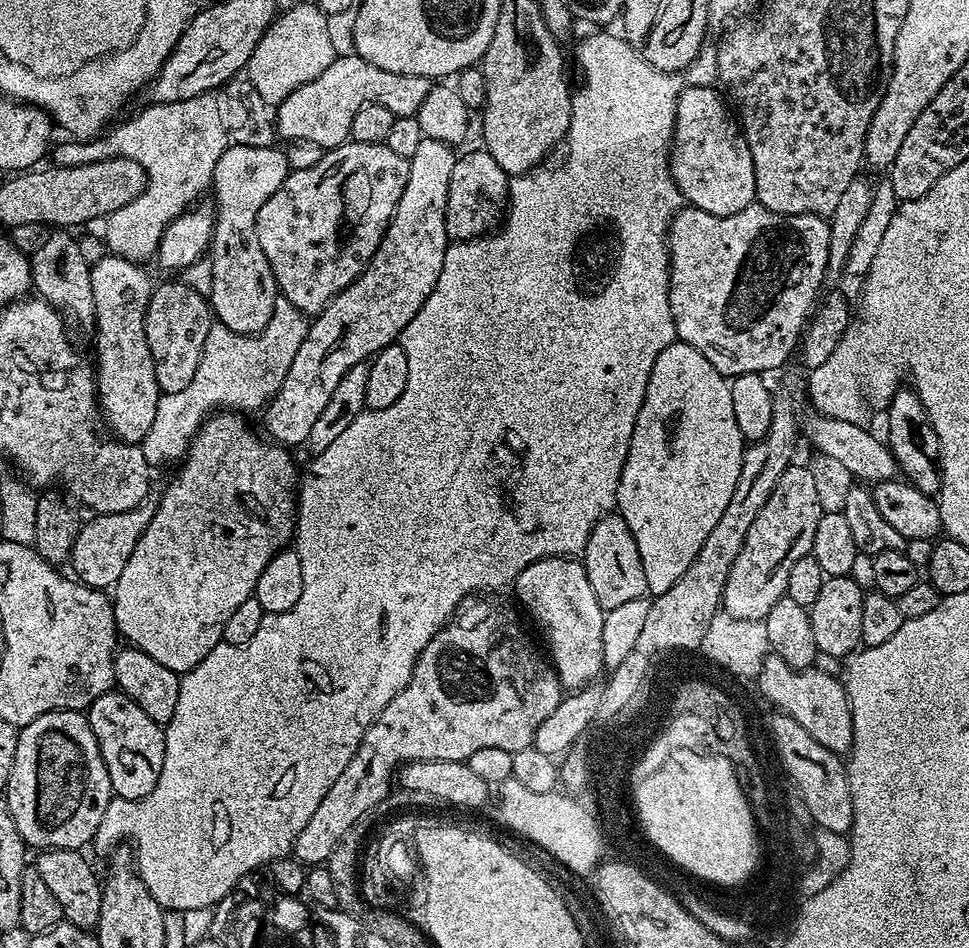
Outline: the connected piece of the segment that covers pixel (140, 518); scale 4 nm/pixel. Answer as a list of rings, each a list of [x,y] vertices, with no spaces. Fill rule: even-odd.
[[[149,498],[134,510],[118,514],[96,514],[81,523],[78,534],[74,538],[71,575],[87,588],[111,590],[115,588],[118,578],[122,578],[122,570],[126,562],[130,562],[130,554],[134,554],[134,546],[138,546],[138,538],[146,530],[150,518],[154,518],[157,501]]]

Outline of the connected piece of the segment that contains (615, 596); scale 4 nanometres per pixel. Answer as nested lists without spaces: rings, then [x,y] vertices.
[[[618,514],[603,516],[594,526],[582,553],[586,578],[594,590],[594,598],[609,610],[626,602],[643,597],[648,592],[646,570],[642,570],[642,558],[638,558],[638,542],[630,534],[630,526]]]

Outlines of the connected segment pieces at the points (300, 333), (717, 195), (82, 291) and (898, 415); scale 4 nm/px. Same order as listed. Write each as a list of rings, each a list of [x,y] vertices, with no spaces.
[[[283,298],[277,299],[271,322],[259,335],[243,336],[222,323],[213,322],[193,380],[175,394],[165,392],[160,397],[154,422],[146,438],[139,443],[146,462],[156,466],[179,461],[200,425],[217,410],[249,414],[255,408],[263,409],[282,386],[286,370],[290,370],[290,362],[294,362],[294,354],[298,354],[298,346],[308,332],[308,325],[309,321]]]
[[[689,85],[681,91],[676,100],[669,168],[691,207],[728,217],[755,201],[754,162],[737,117],[729,107],[727,110],[725,99],[716,90],[711,85]]]
[[[52,230],[45,235],[44,241],[40,243],[36,252],[31,253],[30,263],[32,266],[32,288],[34,289],[35,295],[41,300],[45,300],[51,308],[55,308],[56,312],[64,319],[64,326],[68,329],[69,333],[76,334],[81,332],[82,335],[91,337],[96,330],[96,311],[94,310],[94,286],[90,286],[90,274],[92,273],[90,263],[85,258],[82,258],[82,253],[79,249],[79,242],[75,235],[68,230]]]
[[[901,386],[894,394],[894,398],[886,405],[888,411],[888,436],[886,443],[896,460],[897,469],[902,473],[903,479],[913,484],[922,494],[935,497],[940,491],[940,443],[938,434],[934,434],[934,426],[926,414],[926,406],[913,392],[911,387]]]

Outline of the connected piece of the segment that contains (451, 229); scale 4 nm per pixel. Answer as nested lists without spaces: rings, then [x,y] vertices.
[[[483,150],[457,155],[450,174],[450,190],[446,198],[446,230],[449,241],[475,240],[491,233],[501,223],[508,203],[508,173]]]

